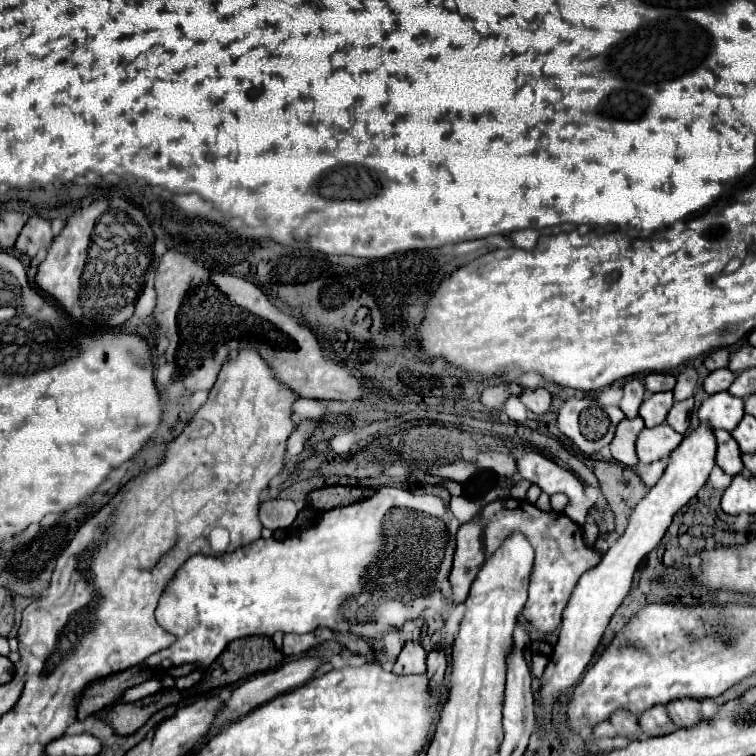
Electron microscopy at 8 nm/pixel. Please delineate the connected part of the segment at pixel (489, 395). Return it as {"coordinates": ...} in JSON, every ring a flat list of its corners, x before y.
{"coordinates":[[492,385,492,387,486,387,480,395,480,401,482,405,486,405,488,409,494,409,494,407,500,407,506,397,508,397,508,387,506,385]]}

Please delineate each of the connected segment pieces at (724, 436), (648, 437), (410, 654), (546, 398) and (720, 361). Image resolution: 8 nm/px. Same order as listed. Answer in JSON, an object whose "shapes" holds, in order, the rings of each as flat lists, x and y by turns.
{"shapes":[[[714,431,716,435,716,443,718,443,718,451,716,451,716,465,728,473,728,475,738,475,742,473,744,465,740,459,740,447,736,447,736,441,732,439,732,435,728,431]],[[666,423,654,429,642,429,642,433,636,439,636,453,640,463,652,463,662,459,664,455,672,453,682,439,684,437]],[[408,641,392,669,396,675,426,673,426,649,418,641]],[[524,389,518,397,536,415,548,411,550,407,550,393,546,389]],[[716,349,716,351,712,351,712,353,708,353,708,355,704,357,704,367,706,367,708,371,726,367,726,365,728,365,728,357,730,357,728,349]]]}

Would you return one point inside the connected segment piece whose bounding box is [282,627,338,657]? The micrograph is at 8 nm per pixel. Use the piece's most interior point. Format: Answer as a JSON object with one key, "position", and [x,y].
{"position":[294,645]}

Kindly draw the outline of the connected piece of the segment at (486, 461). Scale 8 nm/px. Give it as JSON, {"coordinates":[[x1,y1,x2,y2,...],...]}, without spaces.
{"coordinates":[[492,451,478,453,474,465,482,469,492,469,502,477,512,477,516,473,516,461,512,459,512,455,502,455,502,453,492,453]]}

